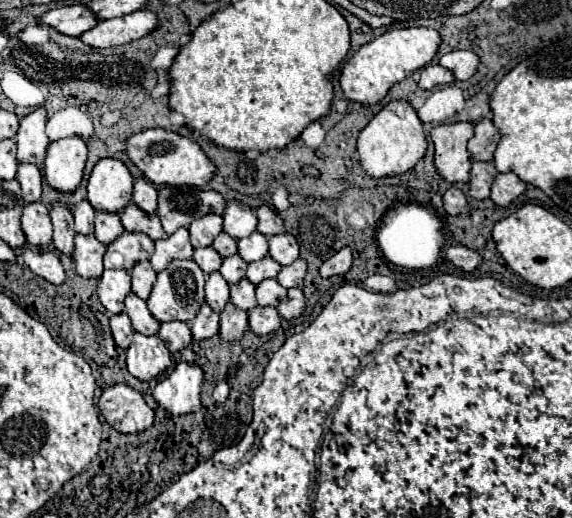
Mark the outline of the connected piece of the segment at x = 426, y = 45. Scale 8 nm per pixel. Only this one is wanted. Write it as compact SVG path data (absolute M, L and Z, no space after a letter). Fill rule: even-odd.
M393 28L393 30L387 30L383 36L363 44L343 64L339 84L341 84L345 98L351 102L359 102L363 106L377 104L387 94L391 84L401 82L407 76L411 76L415 70L421 70L423 66L427 66L433 60L439 44L441 44L441 36L433 28Z

